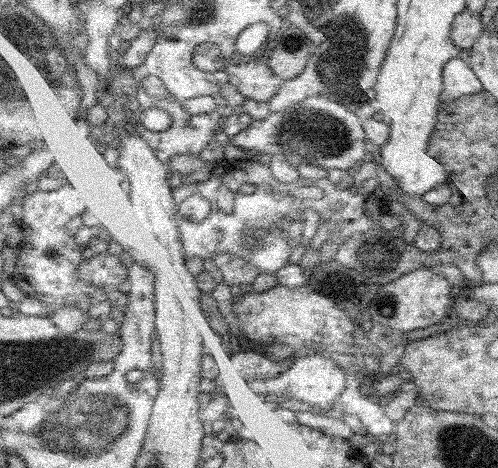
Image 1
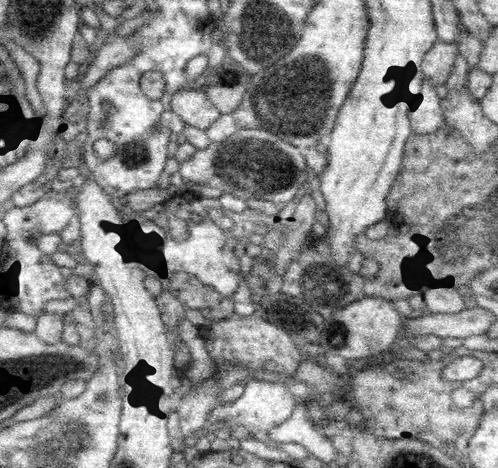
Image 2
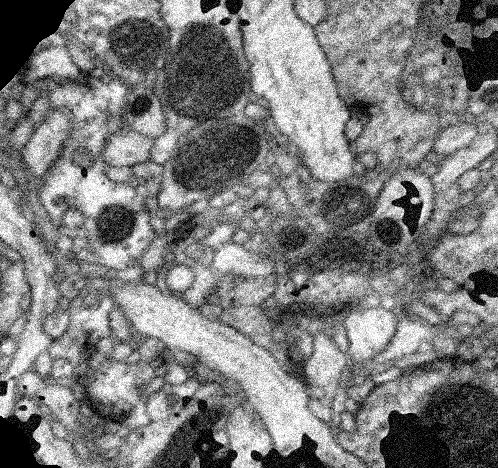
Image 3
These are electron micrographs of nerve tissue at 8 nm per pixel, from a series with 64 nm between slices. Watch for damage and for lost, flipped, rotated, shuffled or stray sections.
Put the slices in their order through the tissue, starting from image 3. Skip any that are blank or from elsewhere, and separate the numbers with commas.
3, 2, 1

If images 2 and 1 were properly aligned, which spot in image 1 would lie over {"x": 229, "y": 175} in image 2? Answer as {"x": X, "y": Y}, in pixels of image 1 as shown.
{"x": 285, "y": 143}

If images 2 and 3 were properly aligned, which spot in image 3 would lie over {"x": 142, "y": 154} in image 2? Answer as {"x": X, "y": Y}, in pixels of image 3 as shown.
{"x": 121, "y": 218}

